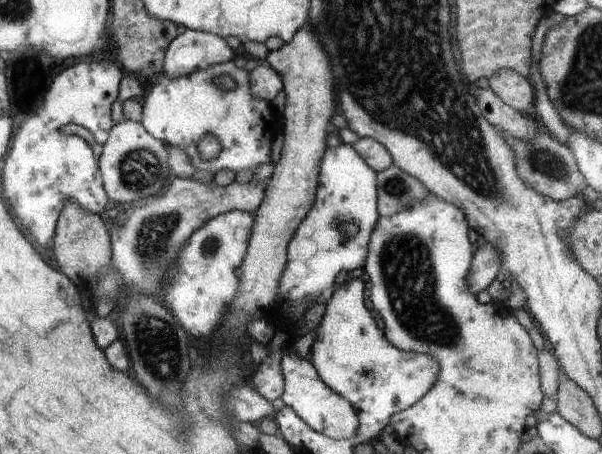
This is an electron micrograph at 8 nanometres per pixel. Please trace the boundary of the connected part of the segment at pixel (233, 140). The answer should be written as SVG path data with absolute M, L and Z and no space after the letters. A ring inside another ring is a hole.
M234 61L212 65L204 71L196 71L188 77L166 77L159 74L158 82L145 96L142 96L143 115L141 124L144 129L169 145L180 147L195 169L217 173L221 169L233 171L253 171L258 165L273 163L271 157L272 142L277 134L274 121L276 111L271 103L264 99L256 99L250 91L249 71L238 69ZM230 75L237 83L237 88L224 91L216 85L216 77ZM214 135L220 143L220 153L212 161L204 161L198 155L198 143L206 137Z

